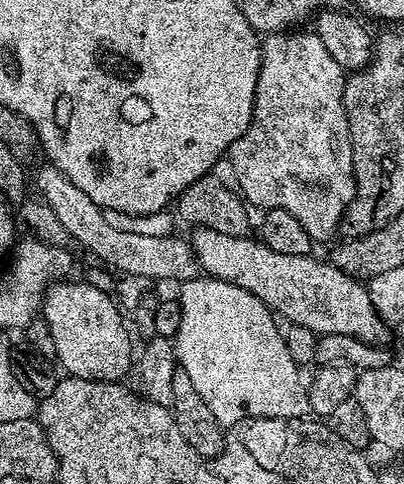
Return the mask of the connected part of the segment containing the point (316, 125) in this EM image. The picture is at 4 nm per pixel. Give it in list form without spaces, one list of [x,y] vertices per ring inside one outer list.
[[[301,31],[270,33],[261,41],[261,66],[251,123],[247,131],[235,139],[227,154],[227,162],[233,168],[240,196],[250,206],[258,205],[261,211],[291,211],[291,215],[303,223],[303,231],[307,231],[309,238],[321,243],[340,230],[341,219],[357,194],[349,120],[343,103],[347,73],[339,67],[339,63],[335,63],[335,59],[331,59],[327,47],[319,43],[316,33],[297,32]]]

